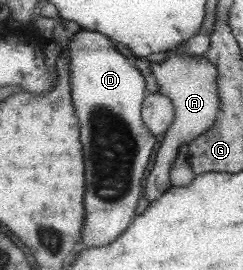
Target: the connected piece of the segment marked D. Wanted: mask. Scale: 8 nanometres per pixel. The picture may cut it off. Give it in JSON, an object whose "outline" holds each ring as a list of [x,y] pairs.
{"outline":[[[79,30],[67,43],[69,73],[71,73],[71,103],[78,117],[79,132],[83,141],[83,158],[86,158],[86,192],[83,194],[83,222],[78,240],[81,248],[108,246],[122,236],[134,218],[133,210],[141,196],[141,178],[149,162],[155,140],[141,117],[141,106],[147,94],[142,75],[133,68],[133,62],[121,56],[104,34]]]}

